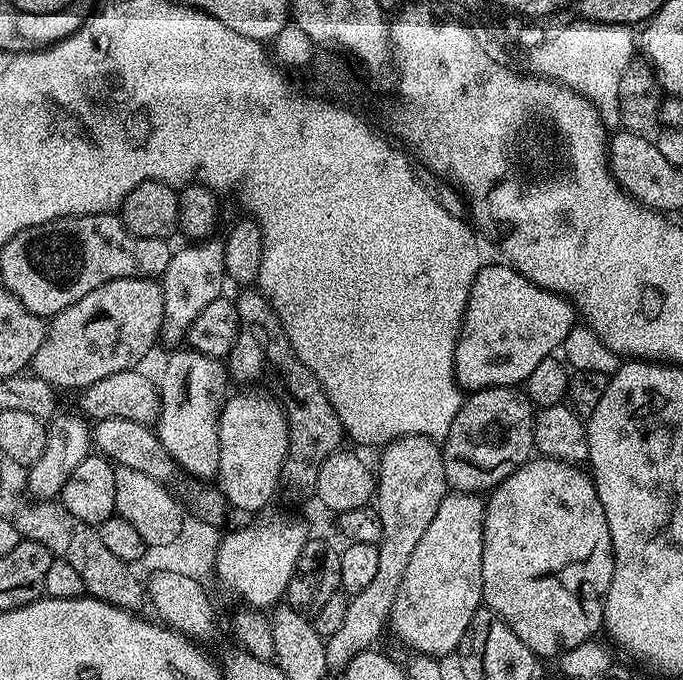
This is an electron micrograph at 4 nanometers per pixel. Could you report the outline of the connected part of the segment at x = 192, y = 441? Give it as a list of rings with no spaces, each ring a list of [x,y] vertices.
[[[180,351],[171,353],[173,356],[164,364],[164,373],[158,376],[160,419],[154,431],[177,465],[188,471],[185,473],[194,478],[212,478],[218,470],[218,430],[224,402],[230,395],[230,377],[227,367],[217,357]]]

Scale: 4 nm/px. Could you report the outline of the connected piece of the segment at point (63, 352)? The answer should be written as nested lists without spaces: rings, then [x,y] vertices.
[[[115,279],[49,321],[42,345],[34,354],[31,373],[58,390],[83,390],[112,374],[135,369],[159,339],[164,302],[161,285],[146,279]]]

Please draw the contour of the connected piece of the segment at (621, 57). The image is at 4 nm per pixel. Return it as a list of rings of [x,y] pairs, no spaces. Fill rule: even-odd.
[[[633,29],[616,30],[608,38],[556,38],[550,40],[544,46],[538,46],[538,50],[534,50],[530,54],[530,62],[532,62],[531,73],[547,76],[552,79],[556,74],[560,74],[557,81],[561,84],[567,85],[568,88],[574,89],[576,92],[582,93],[586,90],[587,97],[589,94],[596,96],[594,100],[598,100],[598,105],[604,104],[604,108],[608,112],[601,112],[600,116],[606,128],[610,130],[617,129],[620,123],[620,107],[618,106],[618,93],[616,88],[619,88],[619,83],[622,80],[623,71],[629,66],[632,59],[635,59],[636,52],[634,52],[634,34]]]

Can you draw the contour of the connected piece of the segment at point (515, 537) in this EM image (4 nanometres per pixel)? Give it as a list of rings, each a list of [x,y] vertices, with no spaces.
[[[529,458],[518,470],[514,470],[501,484],[491,489],[484,505],[484,553],[482,554],[482,600],[493,612],[497,612],[504,621],[530,646],[537,658],[553,656],[559,658],[565,652],[574,650],[574,646],[582,646],[593,639],[596,631],[601,631],[604,623],[604,599],[610,590],[610,582],[614,578],[614,554],[610,526],[606,522],[606,510],[602,510],[602,502],[596,493],[596,483],[583,467],[566,460],[551,458]]]

